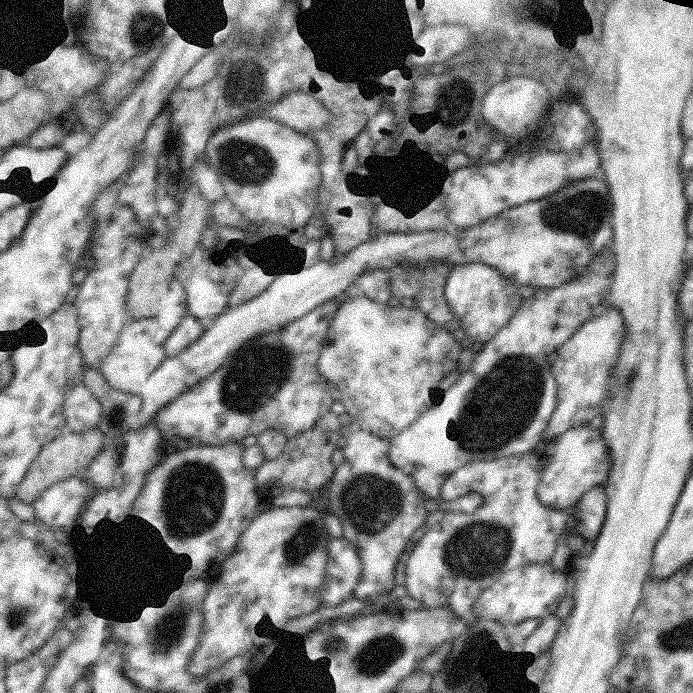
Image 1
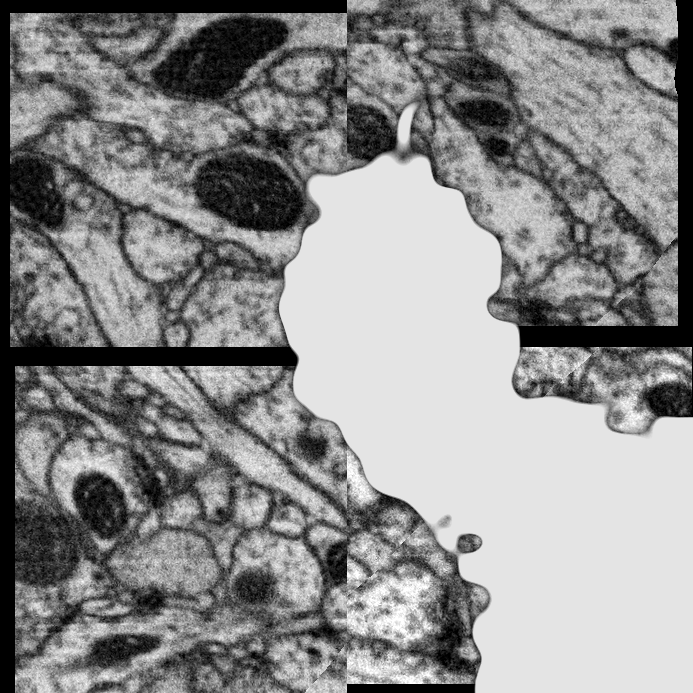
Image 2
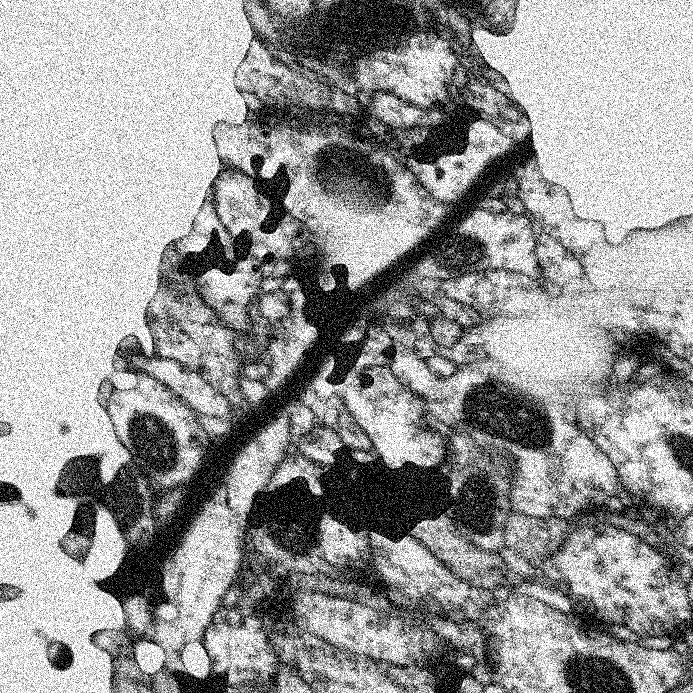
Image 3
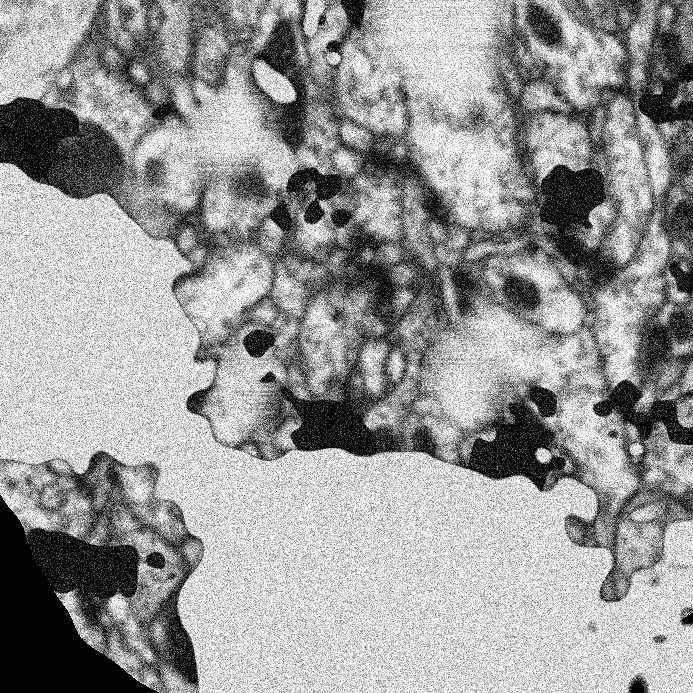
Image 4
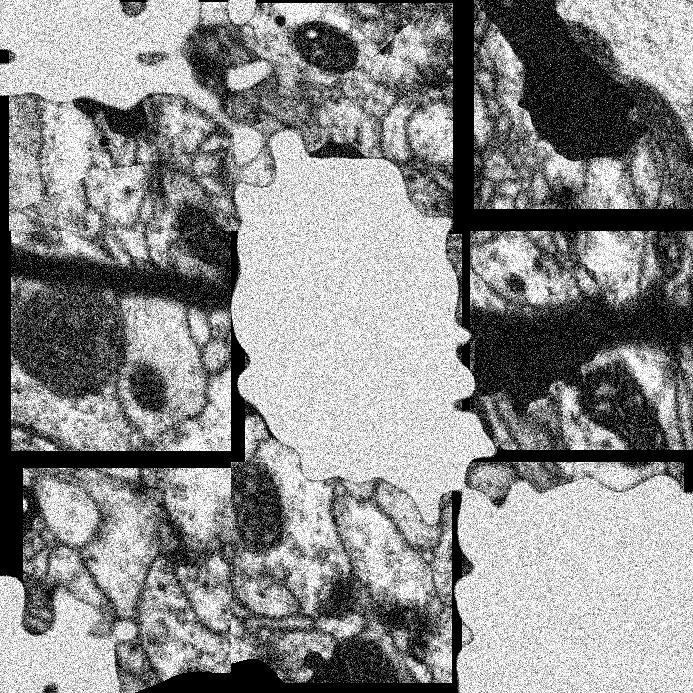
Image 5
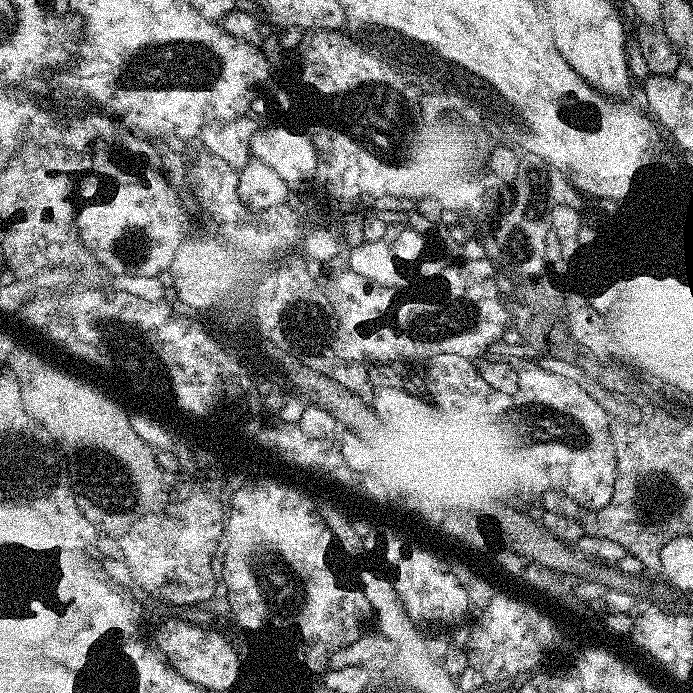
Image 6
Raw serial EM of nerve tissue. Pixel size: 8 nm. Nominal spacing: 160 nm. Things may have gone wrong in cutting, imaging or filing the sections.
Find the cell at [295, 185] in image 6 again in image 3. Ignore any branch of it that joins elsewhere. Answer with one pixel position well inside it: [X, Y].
[467, 162]

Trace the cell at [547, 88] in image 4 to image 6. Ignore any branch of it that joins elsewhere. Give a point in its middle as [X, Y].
[259, 187]

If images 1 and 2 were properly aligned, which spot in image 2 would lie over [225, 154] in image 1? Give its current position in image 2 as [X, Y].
[107, 541]

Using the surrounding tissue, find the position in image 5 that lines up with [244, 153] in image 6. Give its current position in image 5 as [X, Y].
[382, 129]

